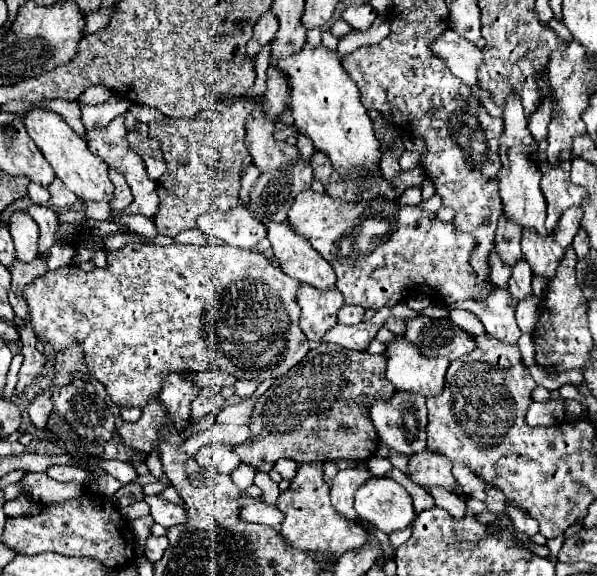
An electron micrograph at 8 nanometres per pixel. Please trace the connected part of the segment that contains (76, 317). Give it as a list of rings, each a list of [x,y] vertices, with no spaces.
[[[208,243],[206,247],[196,247],[196,245],[126,245],[118,251],[108,251],[108,267],[106,269],[94,269],[92,273],[82,271],[76,265],[60,267],[56,271],[50,271],[30,285],[24,287],[24,299],[30,305],[30,317],[32,317],[32,327],[36,335],[44,341],[48,341],[54,351],[64,349],[78,341],[84,349],[86,355],[86,365],[90,373],[106,387],[108,395],[116,405],[128,405],[128,407],[144,407],[150,399],[158,397],[162,389],[162,379],[170,371],[208,371],[208,369],[222,369],[232,373],[238,379],[258,379],[266,381],[270,377],[280,377],[288,369],[292,369],[302,357],[310,351],[308,341],[304,333],[298,327],[298,315],[300,307],[296,303],[296,291],[300,287],[300,281],[288,277],[282,269],[276,269],[268,263],[268,259],[262,253],[254,253],[250,249],[238,249],[238,247],[220,247],[216,243]]]

